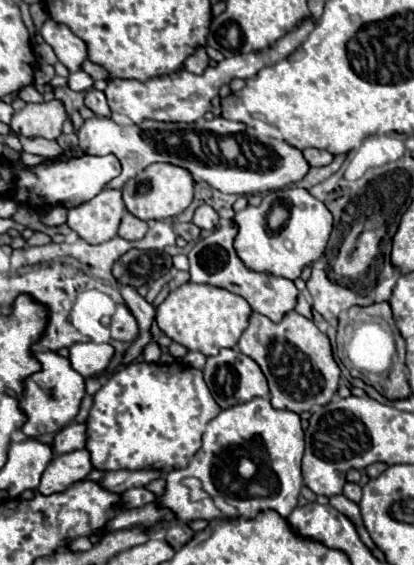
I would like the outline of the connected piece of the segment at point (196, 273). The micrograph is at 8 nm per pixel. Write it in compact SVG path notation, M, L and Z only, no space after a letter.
M228 224L228 226L220 226L216 232L202 238L200 242L196 242L194 248L188 252L188 260L190 260L188 272L192 276L190 280L198 282L198 284L212 284L218 288L226 288L226 290L246 298L254 312L268 316L272 322L280 322L284 318L284 314L294 310L296 300L298 300L298 288L294 286L294 282L290 282L286 278L268 278L268 274L256 274L256 272L248 270L236 256L236 250L232 246L234 236L236 236L236 226Z

